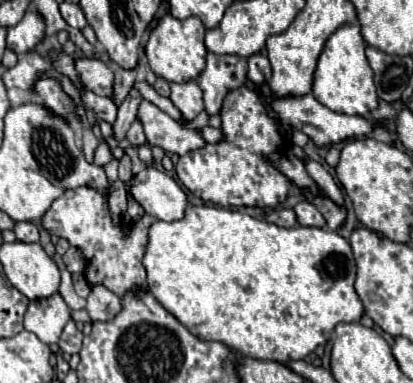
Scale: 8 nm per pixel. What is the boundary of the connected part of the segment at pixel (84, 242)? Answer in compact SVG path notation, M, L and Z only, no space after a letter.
M82 186L74 190L66 190L58 200L52 202L50 210L42 216L42 228L48 230L52 236L66 238L70 246L76 246L84 252L88 266L86 266L86 280L94 284L104 284L114 294L122 296L126 290L134 286L146 284L146 270L142 266L144 248L148 242L148 228L154 222L152 216L144 216L134 226L112 224L108 204L102 194L94 188Z

